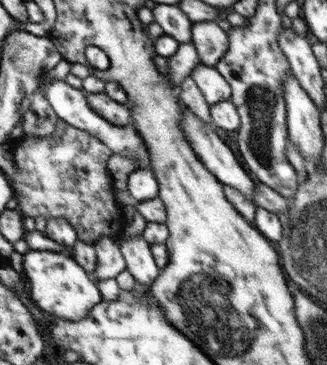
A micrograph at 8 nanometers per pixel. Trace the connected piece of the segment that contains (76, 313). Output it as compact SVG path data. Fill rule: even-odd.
M29 250L22 257L23 278L27 283L28 295L46 315L81 321L91 309L101 303L101 293L95 283L87 277L87 272L75 259L64 252Z

